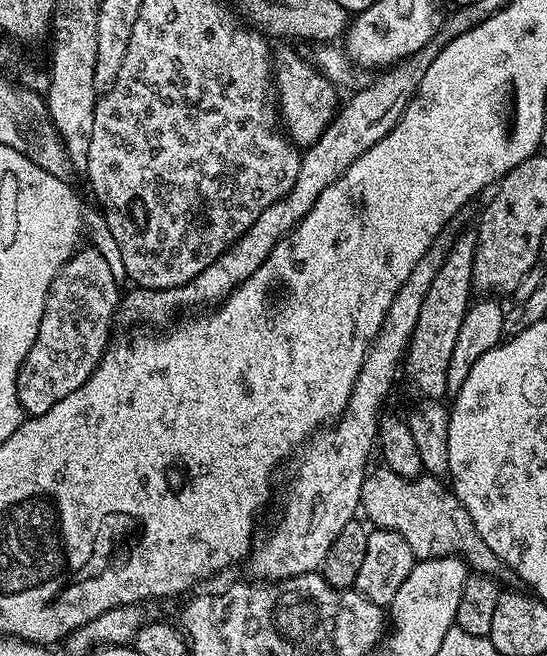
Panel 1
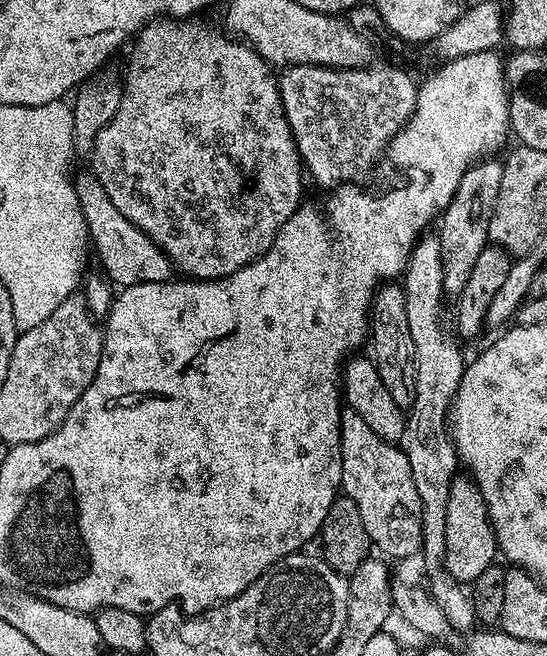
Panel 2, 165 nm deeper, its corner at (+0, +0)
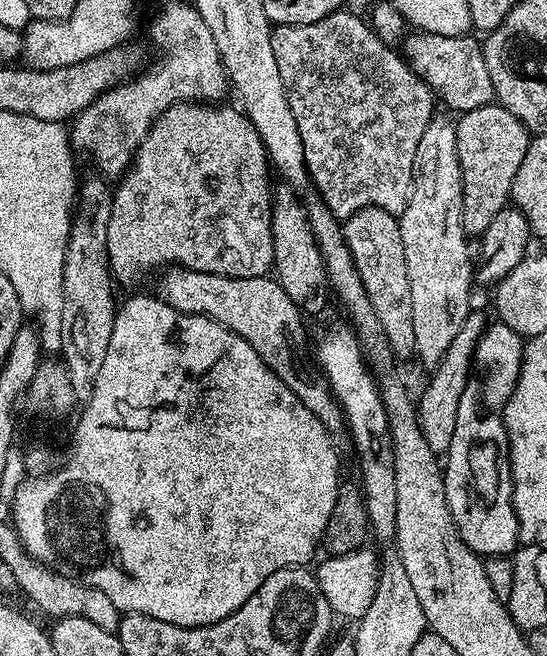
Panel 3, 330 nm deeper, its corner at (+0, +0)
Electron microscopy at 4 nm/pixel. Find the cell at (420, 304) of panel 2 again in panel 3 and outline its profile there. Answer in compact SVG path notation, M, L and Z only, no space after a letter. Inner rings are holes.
M437 115L426 126L426 134L418 141L418 154L414 158L414 170L412 171L412 192L408 195L406 210L399 213L400 233L402 234L402 250L406 250L406 274L410 274L410 298L412 299L412 313L414 314L414 342L416 343L415 359L421 360L428 370L435 369L440 359L446 354L450 342L454 342L454 334L462 330L462 322L466 322L470 311L470 290L474 286L474 252L468 249L470 237L462 226L462 166L458 162L458 138L456 137L456 125L450 119Z

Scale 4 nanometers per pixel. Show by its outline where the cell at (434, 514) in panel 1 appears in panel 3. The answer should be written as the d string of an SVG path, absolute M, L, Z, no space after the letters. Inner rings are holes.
M168 266L163 269L160 281L154 289L155 295L162 302L174 306L174 310L209 316L214 322L226 326L234 334L238 334L250 346L254 346L254 354L266 362L266 366L283 382L293 394L300 399L302 406L322 422L329 433L344 432L344 414L336 403L332 389L328 387L323 375L312 373L312 368L304 364L304 320L301 305L295 304L282 290L282 286L271 275L254 278L230 278L222 274L206 274Z

